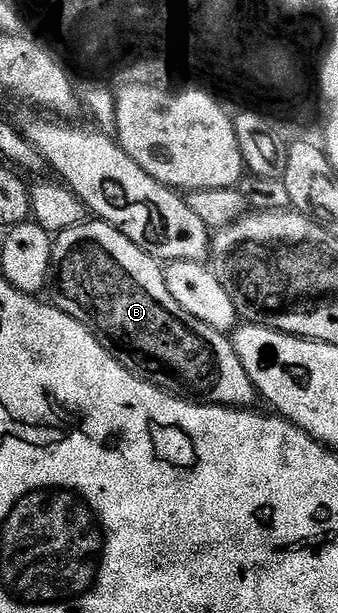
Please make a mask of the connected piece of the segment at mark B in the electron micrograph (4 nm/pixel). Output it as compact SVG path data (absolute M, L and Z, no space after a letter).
M92 218L83 224L74 226L70 230L55 233L52 241L50 292L51 288L51 303L61 308L66 314L70 314L70 318L82 322L82 326L89 328L94 334L94 338L98 338L100 345L119 364L126 366L126 370L133 372L139 380L150 382L156 388L160 388L164 392L171 392L174 396L191 398L202 404L222 404L226 408L252 408L255 405L255 400L258 400L256 387L250 382L250 378L246 374L246 370L234 350L231 339L225 333L206 326L206 322L198 322L198 318L194 318L194 314L189 314L187 310L182 310L182 306L178 306L177 300L170 295L170 290L166 290L166 278L164 277L164 268L161 261L154 259L150 254L146 254L138 246L134 246L134 242L130 242L130 238L126 238L126 234L118 231L113 224L107 224L104 220Z

